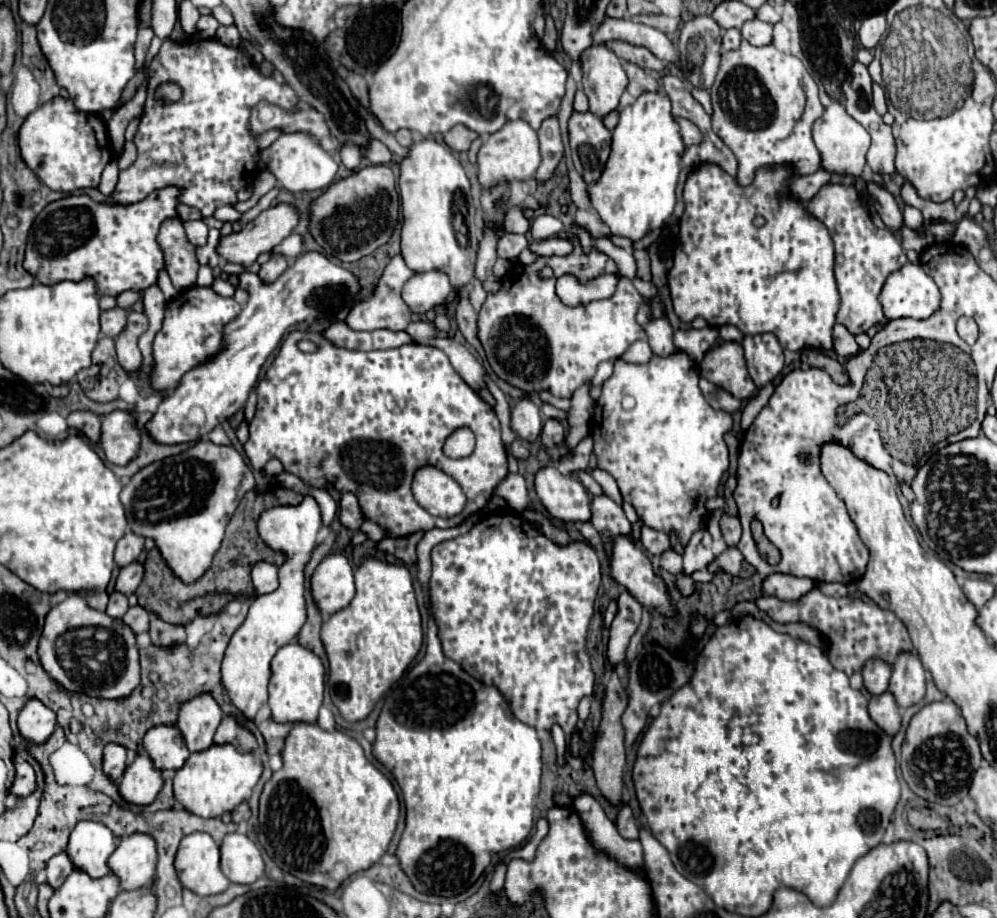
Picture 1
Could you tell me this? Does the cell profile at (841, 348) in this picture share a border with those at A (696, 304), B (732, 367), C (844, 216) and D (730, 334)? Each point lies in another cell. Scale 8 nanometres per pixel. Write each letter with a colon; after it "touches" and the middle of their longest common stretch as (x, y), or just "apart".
A: touches (833, 337)
B: apart
C: touches (846, 328)
D: apart

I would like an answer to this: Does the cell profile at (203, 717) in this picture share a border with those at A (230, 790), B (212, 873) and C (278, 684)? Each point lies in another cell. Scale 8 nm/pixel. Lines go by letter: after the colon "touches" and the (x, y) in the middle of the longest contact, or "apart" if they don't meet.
A: touches (202, 749)
B: apart
C: apart

